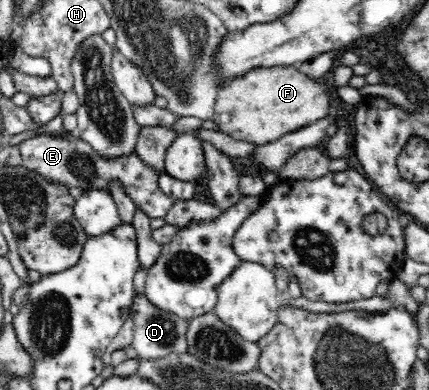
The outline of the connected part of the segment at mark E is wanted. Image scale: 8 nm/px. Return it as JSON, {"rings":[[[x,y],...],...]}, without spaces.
{"rings":[[[67,133],[66,136],[41,135],[28,138],[18,146],[22,156],[22,166],[55,184],[66,186],[75,200],[78,200],[78,196],[84,194],[86,190],[110,192],[110,182],[118,180],[133,199],[135,206],[144,210],[150,219],[166,218],[166,214],[174,206],[175,201],[160,191],[158,178],[162,176],[162,172],[152,169],[152,166],[144,162],[136,152],[124,154],[120,158],[104,160],[77,133]]]}

